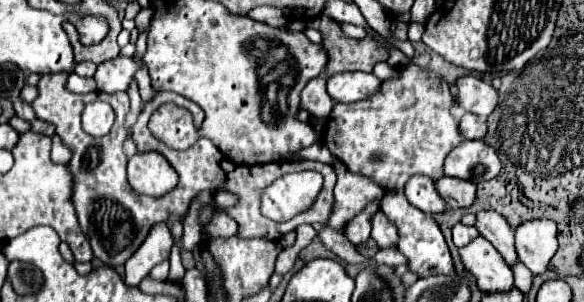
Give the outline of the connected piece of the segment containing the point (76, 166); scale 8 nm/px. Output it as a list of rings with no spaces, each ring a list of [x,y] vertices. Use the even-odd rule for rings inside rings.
[[[42,76],[38,82],[38,98],[32,102],[32,110],[36,112],[36,116],[44,122],[50,122],[56,126],[56,134],[60,136],[62,144],[70,148],[72,158],[68,162],[70,166],[70,174],[72,174],[72,182],[74,182],[74,190],[72,190],[72,204],[74,210],[78,214],[78,222],[82,226],[82,232],[86,234],[92,252],[96,258],[100,258],[104,264],[108,266],[120,266],[124,264],[144,242],[144,238],[148,236],[150,228],[154,224],[160,222],[170,222],[170,220],[186,220],[188,210],[192,206],[192,202],[196,200],[198,194],[202,192],[210,192],[212,200],[204,206],[210,208],[212,214],[228,214],[232,220],[236,220],[238,224],[238,238],[266,238],[266,240],[280,240],[284,234],[292,232],[296,226],[300,224],[324,224],[326,216],[330,214],[330,204],[332,204],[332,190],[336,186],[336,170],[330,164],[322,164],[322,162],[312,162],[312,160],[300,160],[300,162],[270,162],[270,164],[254,164],[254,166],[246,166],[246,164],[238,164],[234,168],[234,162],[230,162],[230,170],[224,168],[224,164],[228,162],[228,158],[224,154],[220,154],[220,150],[206,138],[200,138],[192,148],[178,152],[178,150],[170,150],[166,148],[160,140],[156,140],[150,130],[148,130],[148,120],[152,116],[152,112],[164,104],[164,102],[172,102],[178,106],[184,106],[192,112],[194,116],[194,126],[200,126],[204,120],[204,112],[198,104],[194,104],[192,100],[174,94],[174,92],[158,92],[152,100],[144,102],[144,108],[136,120],[136,124],[130,128],[130,136],[136,142],[136,148],[140,152],[150,152],[156,150],[160,152],[166,160],[170,160],[170,164],[174,166],[174,170],[178,172],[180,180],[178,186],[162,196],[162,198],[148,198],[148,196],[140,196],[136,194],[130,184],[126,182],[126,156],[122,152],[122,144],[128,136],[128,128],[124,126],[124,118],[128,112],[128,96],[124,92],[120,94],[106,94],[106,92],[90,92],[90,94],[74,94],[68,92],[64,88],[68,76]],[[94,100],[104,100],[108,102],[114,112],[116,112],[116,120],[112,130],[102,136],[102,138],[92,138],[88,136],[82,126],[80,126],[80,116],[82,110],[88,102]],[[296,170],[318,170],[324,176],[324,190],[318,194],[318,198],[314,200],[314,204],[300,212],[298,216],[294,216],[288,222],[272,222],[268,218],[264,218],[260,214],[260,204],[258,204],[258,196],[262,192],[262,188],[266,184],[270,184],[272,180],[276,180],[278,176],[286,174],[286,172],[296,172]],[[218,192],[230,192],[238,198],[238,202],[232,208],[222,208],[216,204],[214,196]]]

